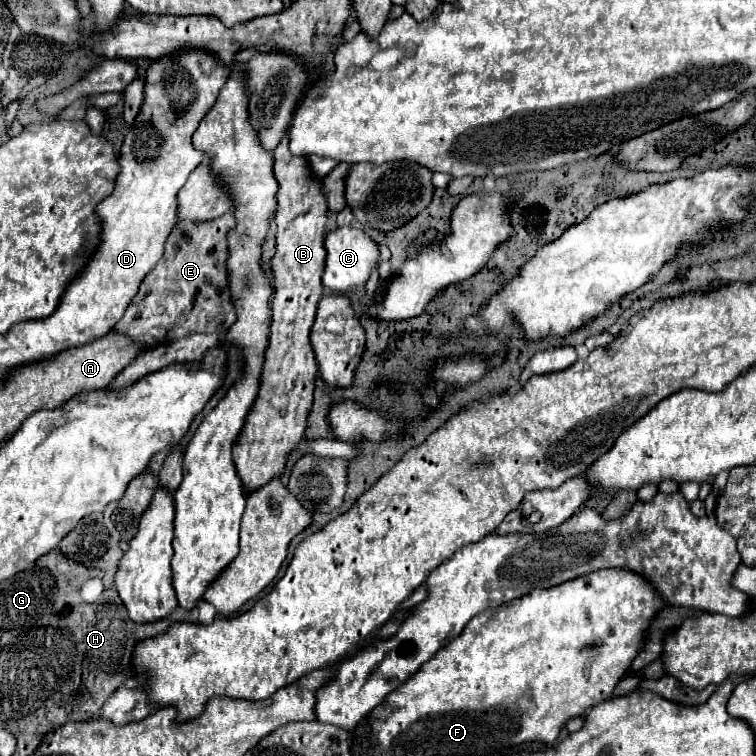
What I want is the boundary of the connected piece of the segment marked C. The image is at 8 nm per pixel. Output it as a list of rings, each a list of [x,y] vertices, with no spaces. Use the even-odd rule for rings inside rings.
[[[350,225],[336,227],[334,231],[326,233],[324,237],[324,249],[326,249],[326,267],[322,275],[324,287],[332,291],[346,291],[356,285],[364,285],[370,277],[370,271],[378,265],[378,247],[376,243],[362,231]]]

